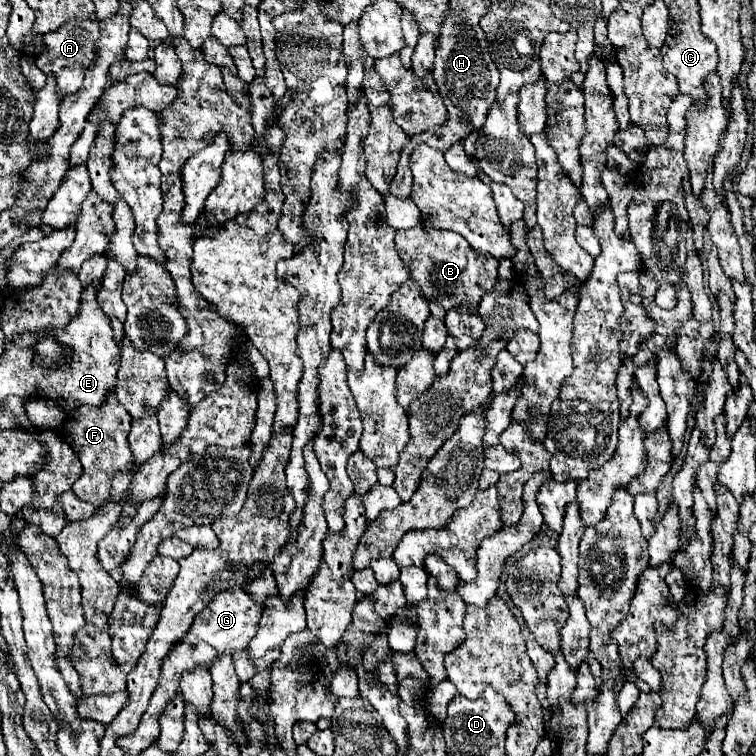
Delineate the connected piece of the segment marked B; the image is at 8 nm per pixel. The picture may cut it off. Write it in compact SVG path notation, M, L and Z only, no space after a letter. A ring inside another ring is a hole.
M414 226L408 230L398 230L396 250L406 268L410 268L410 278L420 284L422 296L428 302L450 308L468 308L470 312L478 310L480 298L494 288L498 282L498 260L482 254L474 254L470 244L454 232L434 230L430 226Z

